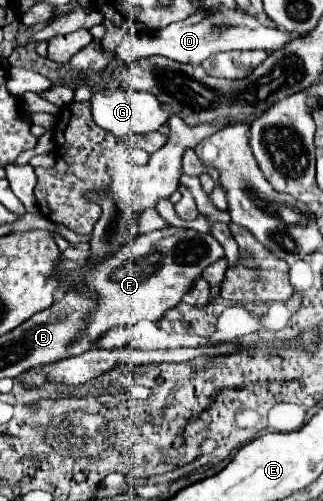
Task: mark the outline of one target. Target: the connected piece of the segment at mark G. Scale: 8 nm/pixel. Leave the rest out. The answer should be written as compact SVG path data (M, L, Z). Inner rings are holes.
M105 89L95 91L91 99L91 113L93 121L117 137L129 137L129 135L145 135L151 131L161 131L169 123L169 111L161 107L155 95L145 91L127 91L127 89Z

